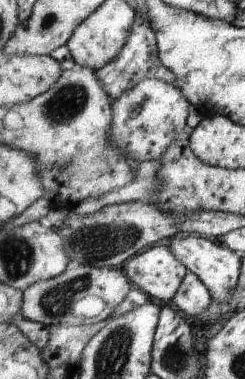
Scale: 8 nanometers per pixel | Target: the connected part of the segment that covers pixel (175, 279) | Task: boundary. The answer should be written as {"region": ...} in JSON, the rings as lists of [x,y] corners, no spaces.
{"region":[[[168,244],[148,247],[126,261],[122,269],[135,288],[162,304],[174,300],[188,272]]]}

